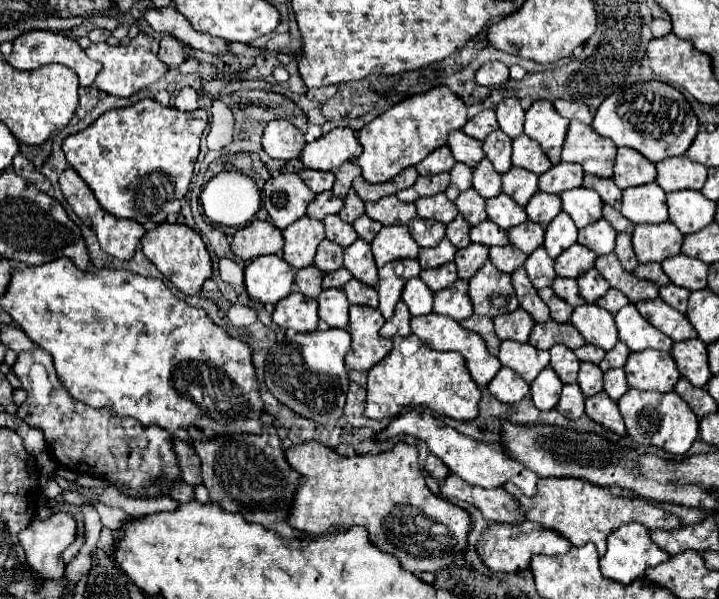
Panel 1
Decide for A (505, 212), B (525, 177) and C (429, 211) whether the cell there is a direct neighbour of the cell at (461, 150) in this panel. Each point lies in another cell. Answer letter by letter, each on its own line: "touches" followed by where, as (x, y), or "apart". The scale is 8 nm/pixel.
A: apart
B: apart
C: apart

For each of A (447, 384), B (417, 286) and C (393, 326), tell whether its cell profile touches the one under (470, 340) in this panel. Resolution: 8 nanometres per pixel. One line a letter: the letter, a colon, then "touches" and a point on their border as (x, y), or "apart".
A: touches (453, 351)
B: touches (422, 315)
C: touches (410, 325)

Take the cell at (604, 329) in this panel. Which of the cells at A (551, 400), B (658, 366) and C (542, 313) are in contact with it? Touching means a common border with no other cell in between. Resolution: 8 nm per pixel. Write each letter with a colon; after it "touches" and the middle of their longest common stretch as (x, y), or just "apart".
A: apart
B: apart
C: apart

